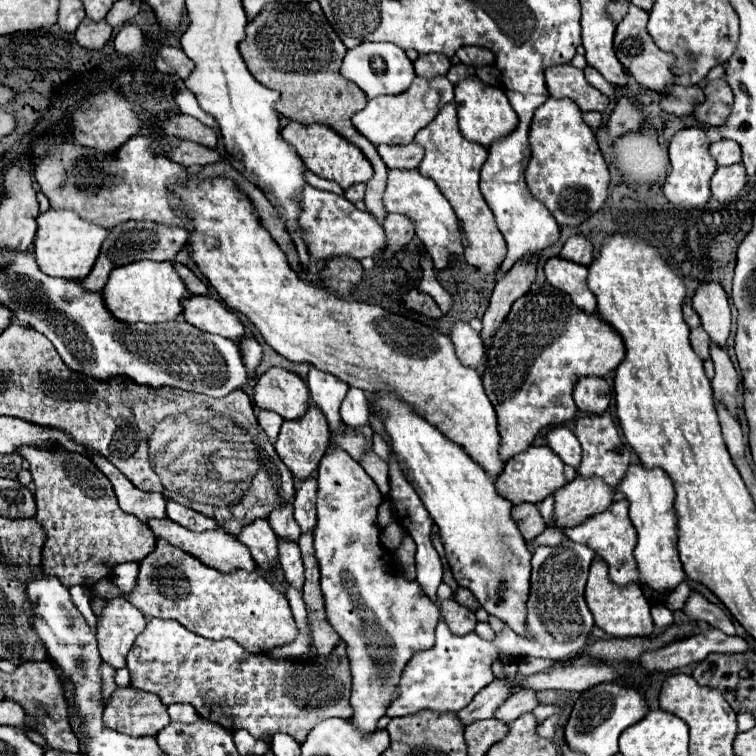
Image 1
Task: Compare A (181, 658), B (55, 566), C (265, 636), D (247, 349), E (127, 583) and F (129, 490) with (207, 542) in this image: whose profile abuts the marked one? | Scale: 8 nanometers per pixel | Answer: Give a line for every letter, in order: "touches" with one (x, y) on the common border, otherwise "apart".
A: apart
B: touches (151, 530)
C: touches (202, 561)
D: apart
E: apart
F: touches (156, 518)

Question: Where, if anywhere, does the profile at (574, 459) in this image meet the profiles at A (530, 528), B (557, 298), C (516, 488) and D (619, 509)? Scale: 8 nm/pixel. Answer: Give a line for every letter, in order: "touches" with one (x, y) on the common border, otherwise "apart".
A: apart
B: touches (561, 425)
C: touches (557, 454)
D: apart

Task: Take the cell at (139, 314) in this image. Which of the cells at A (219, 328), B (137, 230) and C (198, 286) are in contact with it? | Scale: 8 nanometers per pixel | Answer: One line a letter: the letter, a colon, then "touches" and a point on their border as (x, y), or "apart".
A: touches (183, 306)
B: touches (130, 263)
C: touches (182, 280)

